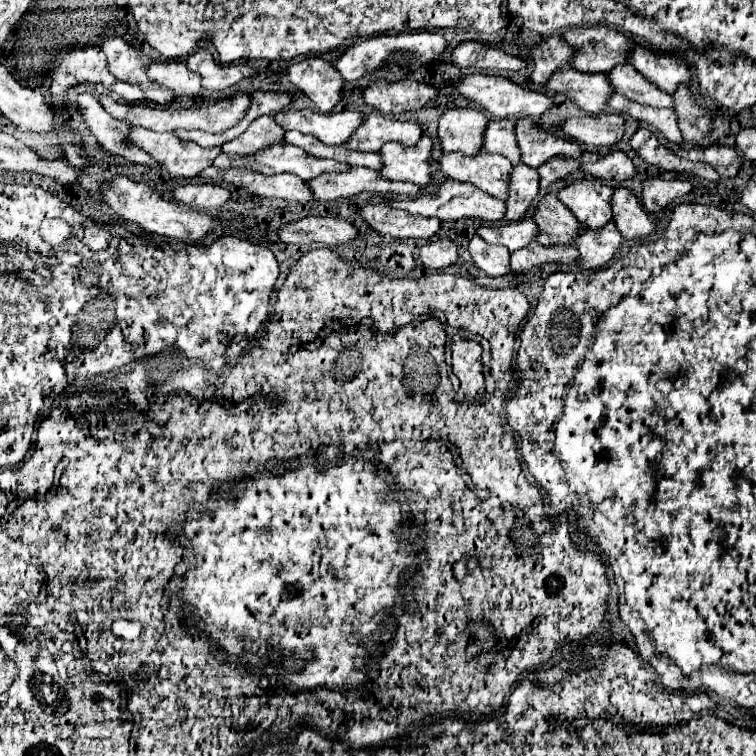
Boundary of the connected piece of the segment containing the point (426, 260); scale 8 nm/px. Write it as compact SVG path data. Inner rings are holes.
M437 238L437 240L421 246L419 258L421 258L423 266L429 268L429 270L445 268L445 266L455 264L455 260L457 260L457 246L451 240L447 240L447 238Z

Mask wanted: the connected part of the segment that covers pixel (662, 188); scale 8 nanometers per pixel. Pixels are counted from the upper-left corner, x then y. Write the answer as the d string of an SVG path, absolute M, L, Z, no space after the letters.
M647 176L643 180L643 206L647 212L659 214L667 204L685 196L691 190L691 184L685 180L663 180L659 176Z

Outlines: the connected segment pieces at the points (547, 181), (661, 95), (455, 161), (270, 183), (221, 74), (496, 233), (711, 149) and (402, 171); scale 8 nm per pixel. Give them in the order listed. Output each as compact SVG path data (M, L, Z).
M583 152L577 158L567 158L567 156L553 156L551 160L547 160L543 166L537 168L539 176L541 176L541 188L551 186L555 180L565 178L567 174L571 174L573 170L579 168L579 164L583 162L595 162L597 154L595 152Z
M619 64L605 76L617 94L623 94L633 102L655 108L671 108L671 96L655 88L655 84L643 80L643 76L631 64Z
M449 152L443 154L437 164L439 172L447 178L471 182L499 200L507 198L507 176L511 172L511 162L499 154L465 156L461 152Z
M253 172L253 182L243 186L251 194L257 196L267 196L267 198L285 198L291 202L309 202L313 200L311 190L305 186L303 180L291 174L273 174L273 176L263 176L259 172Z
M207 48L191 54L187 58L187 66L193 72L201 74L201 78L205 78L203 88L209 88L209 90L223 90L223 88L237 84L243 78L257 74L257 70L247 66L247 64L221 64L221 62L217 62Z
M523 218L517 222L499 224L499 226L483 224L477 228L477 234L483 240L487 240L489 244L503 244L509 248L509 252L515 252L515 250L527 246L535 238L537 228L531 218Z
M693 146L693 148L681 148L677 152L681 158L689 158L689 160L701 160L711 164L723 178L733 178L741 166L741 154L733 148L725 148L725 146Z
M421 136L421 140L415 146L405 146L401 142L387 142L379 156L383 160L383 168L379 174L385 180L393 182L413 182L419 186L429 184L429 152L433 148L433 142L429 136Z

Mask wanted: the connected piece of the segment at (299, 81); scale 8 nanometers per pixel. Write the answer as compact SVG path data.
M305 58L291 64L287 78L297 90L305 92L321 112L329 112L339 102L343 78L339 78L339 72L323 58Z

